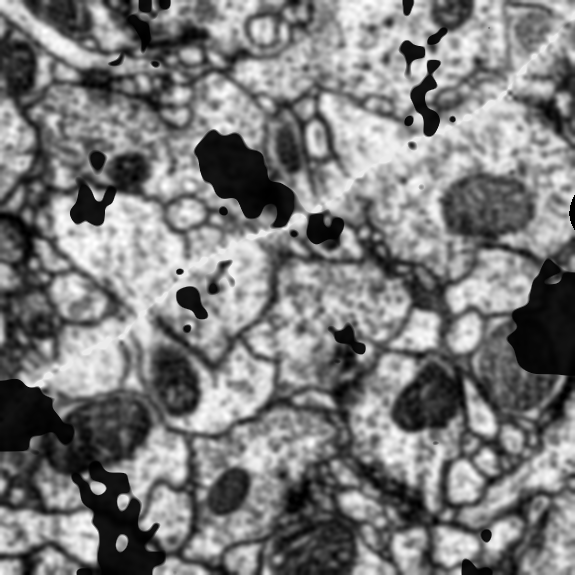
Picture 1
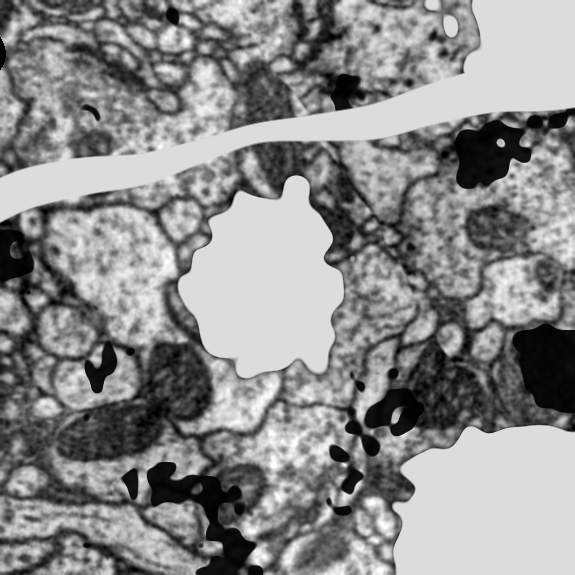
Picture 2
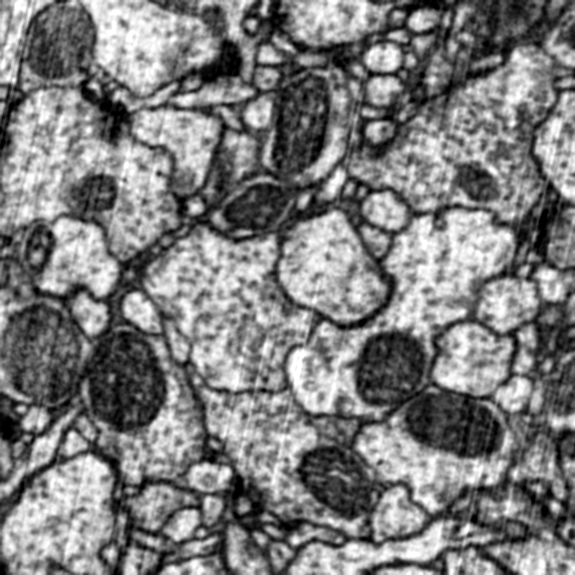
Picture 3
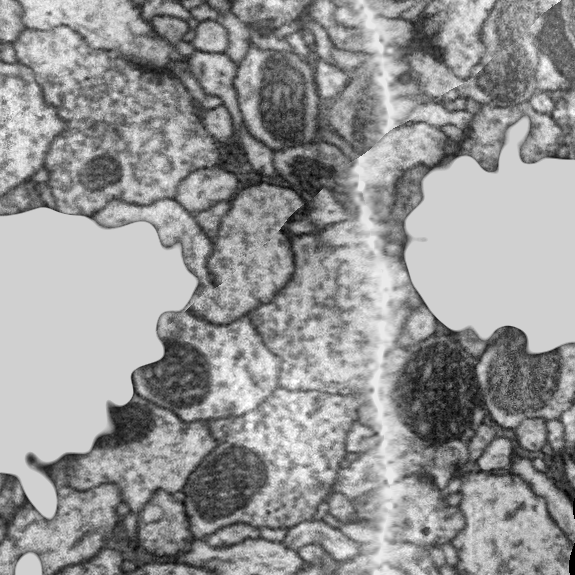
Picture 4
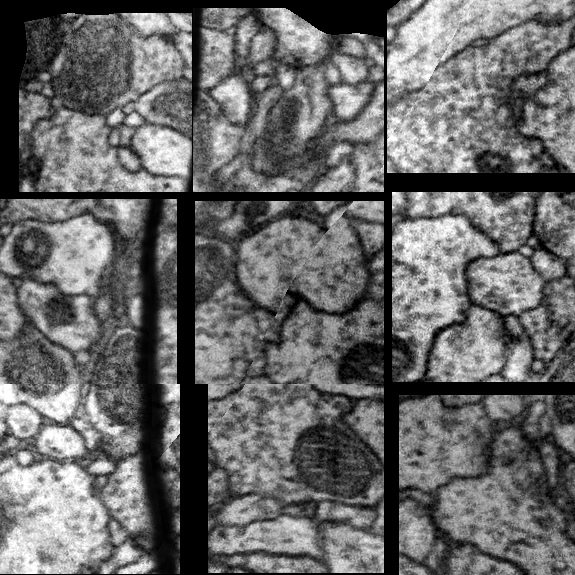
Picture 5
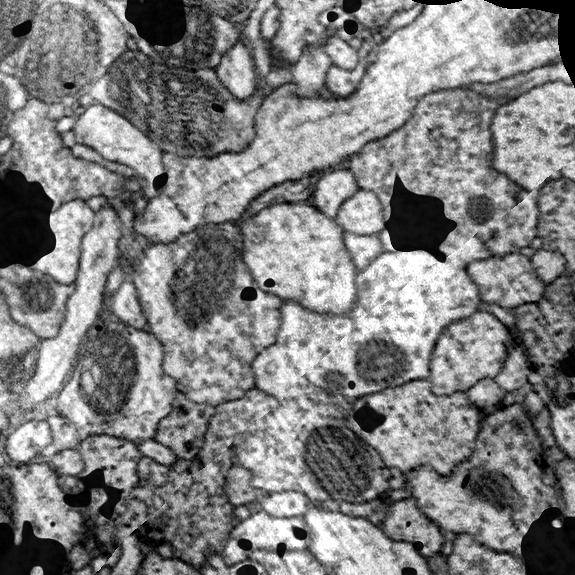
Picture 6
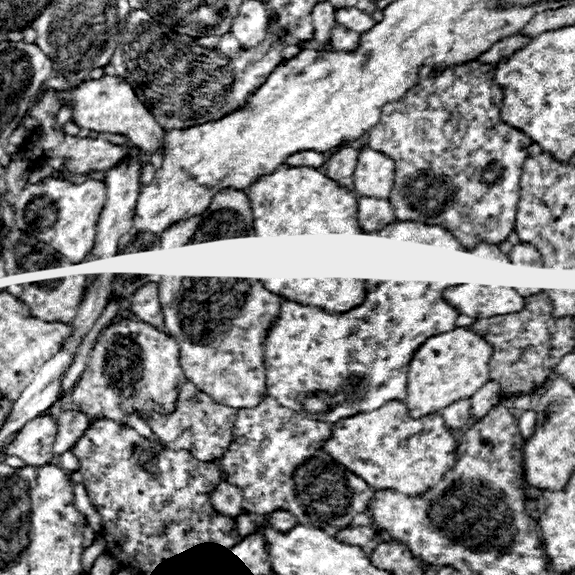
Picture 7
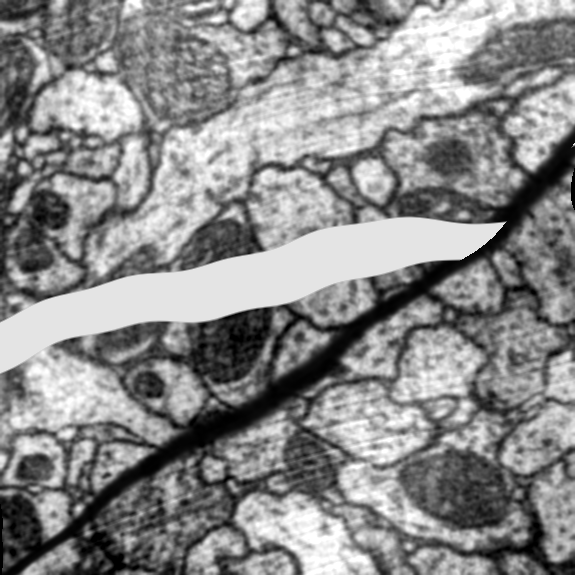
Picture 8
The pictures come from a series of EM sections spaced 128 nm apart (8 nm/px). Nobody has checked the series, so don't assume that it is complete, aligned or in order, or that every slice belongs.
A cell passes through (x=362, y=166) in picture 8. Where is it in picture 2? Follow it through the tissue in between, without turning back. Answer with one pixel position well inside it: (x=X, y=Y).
(x=178, y=221)

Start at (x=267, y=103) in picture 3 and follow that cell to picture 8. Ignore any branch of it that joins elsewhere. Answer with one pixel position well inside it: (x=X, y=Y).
(x=253, y=7)

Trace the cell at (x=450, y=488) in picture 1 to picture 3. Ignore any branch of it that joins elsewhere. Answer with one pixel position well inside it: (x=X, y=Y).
(x=65, y=518)

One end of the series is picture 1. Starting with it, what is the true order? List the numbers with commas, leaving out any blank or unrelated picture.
1, 2, 3, 4, 5, 6, 7, 8

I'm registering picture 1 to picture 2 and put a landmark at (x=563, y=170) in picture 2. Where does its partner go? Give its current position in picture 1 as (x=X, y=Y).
(x=542, y=141)

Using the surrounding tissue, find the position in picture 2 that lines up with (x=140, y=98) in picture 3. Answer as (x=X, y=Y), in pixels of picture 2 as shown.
(x=447, y=133)

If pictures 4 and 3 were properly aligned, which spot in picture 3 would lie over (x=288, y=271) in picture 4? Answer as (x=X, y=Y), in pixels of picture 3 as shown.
(x=272, y=266)

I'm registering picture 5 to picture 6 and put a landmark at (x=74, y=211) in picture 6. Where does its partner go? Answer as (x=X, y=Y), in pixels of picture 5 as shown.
(x=84, y=218)

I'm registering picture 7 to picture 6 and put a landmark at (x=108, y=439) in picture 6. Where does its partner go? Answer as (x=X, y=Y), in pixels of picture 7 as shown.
(x=122, y=439)

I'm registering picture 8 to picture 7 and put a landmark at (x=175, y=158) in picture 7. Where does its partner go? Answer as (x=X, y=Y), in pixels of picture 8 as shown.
(x=179, y=165)

